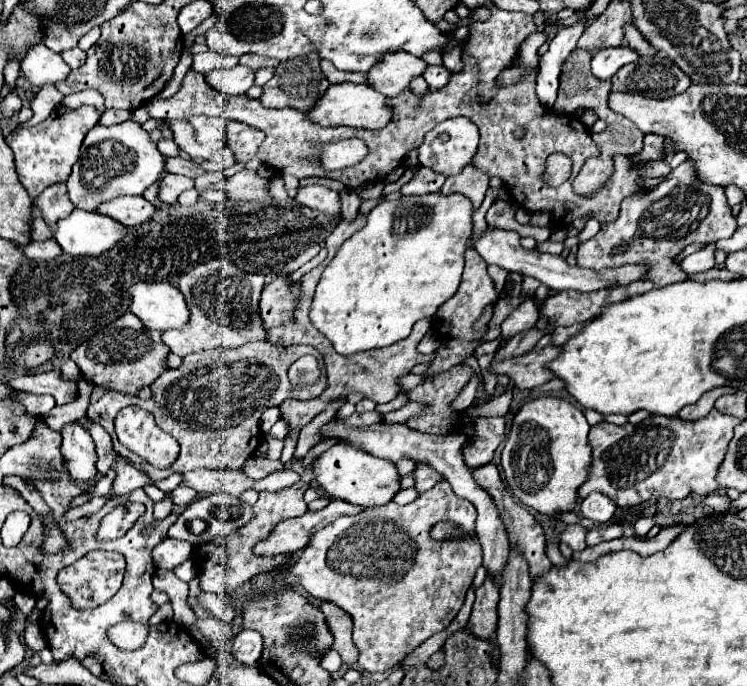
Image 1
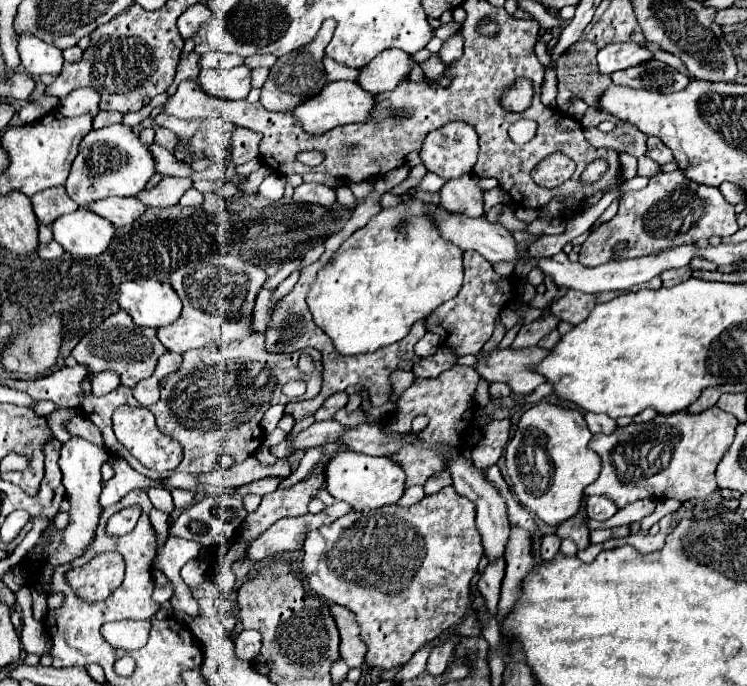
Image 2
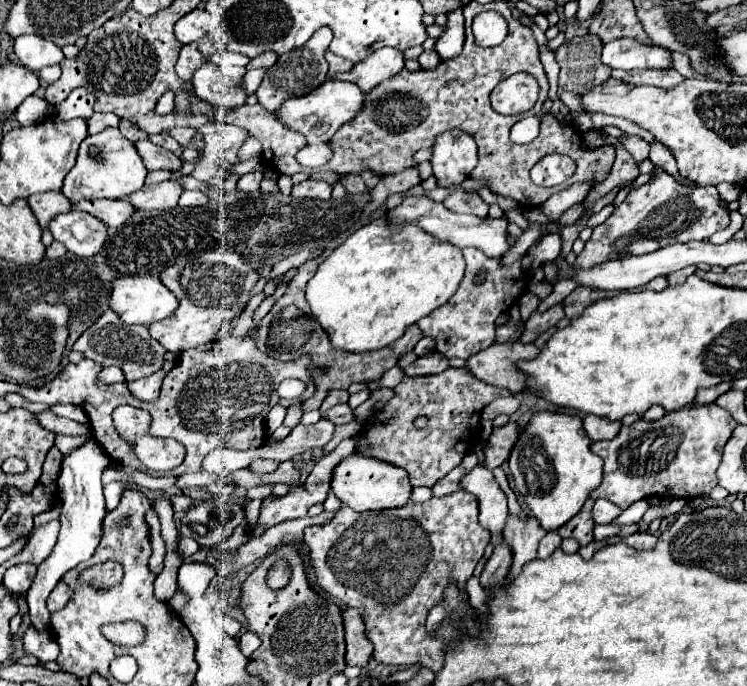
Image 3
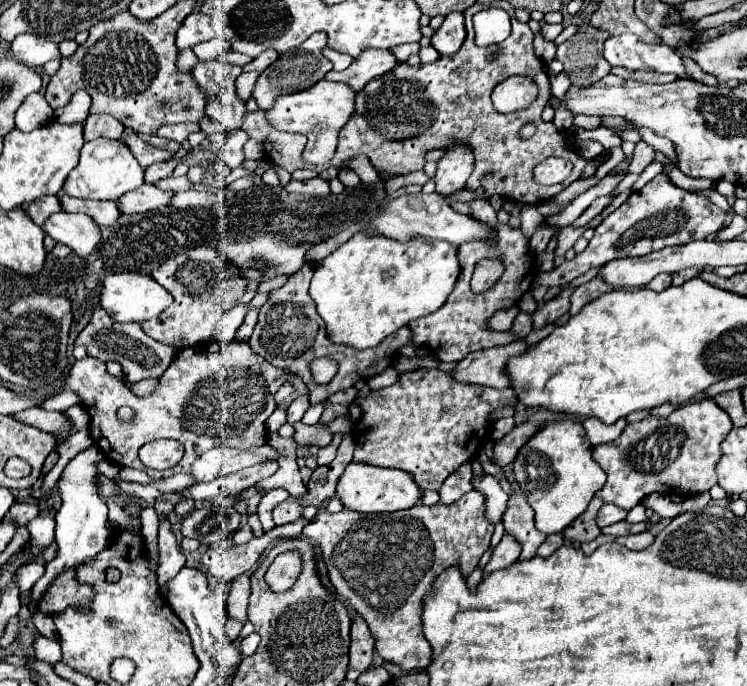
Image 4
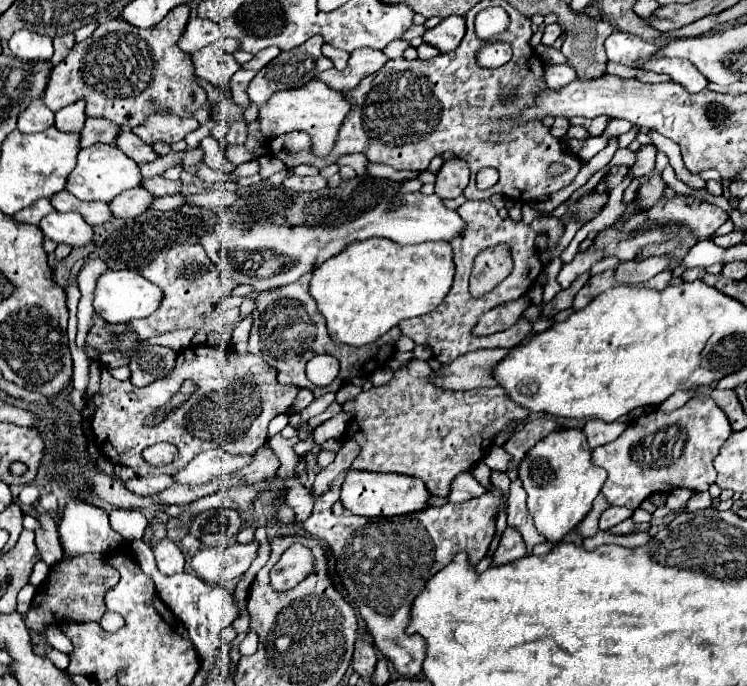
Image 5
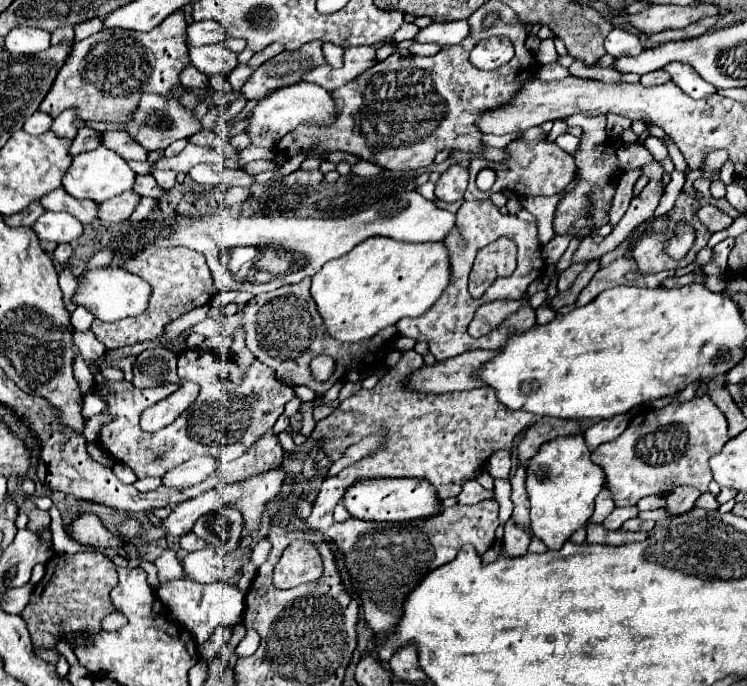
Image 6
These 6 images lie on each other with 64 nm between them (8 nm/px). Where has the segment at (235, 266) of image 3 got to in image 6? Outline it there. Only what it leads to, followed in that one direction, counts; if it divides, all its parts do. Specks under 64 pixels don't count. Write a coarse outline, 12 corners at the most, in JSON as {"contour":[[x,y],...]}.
{"contour":[[148,246],[124,268],[152,284],[144,316],[90,330],[106,348],[164,334],[218,294],[200,252]]}

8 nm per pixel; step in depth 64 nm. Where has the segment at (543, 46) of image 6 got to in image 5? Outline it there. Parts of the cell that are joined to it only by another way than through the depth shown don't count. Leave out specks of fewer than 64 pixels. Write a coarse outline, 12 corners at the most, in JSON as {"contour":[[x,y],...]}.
{"contour":[[558,24],[545,26],[541,43],[552,46],[562,34]]}

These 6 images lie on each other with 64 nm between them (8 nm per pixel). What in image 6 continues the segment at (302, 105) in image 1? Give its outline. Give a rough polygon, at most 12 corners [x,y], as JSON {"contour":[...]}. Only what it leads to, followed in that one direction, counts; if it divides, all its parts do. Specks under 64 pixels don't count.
{"contour":[[322,42],[264,62],[244,84],[248,100],[302,82],[324,66]]}

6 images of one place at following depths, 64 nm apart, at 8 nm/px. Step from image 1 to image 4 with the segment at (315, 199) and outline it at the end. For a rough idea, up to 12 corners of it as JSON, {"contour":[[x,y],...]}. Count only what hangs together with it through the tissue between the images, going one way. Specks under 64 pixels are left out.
{"contour":[[322,178],[292,180],[286,190],[308,196],[328,196],[330,186]]}

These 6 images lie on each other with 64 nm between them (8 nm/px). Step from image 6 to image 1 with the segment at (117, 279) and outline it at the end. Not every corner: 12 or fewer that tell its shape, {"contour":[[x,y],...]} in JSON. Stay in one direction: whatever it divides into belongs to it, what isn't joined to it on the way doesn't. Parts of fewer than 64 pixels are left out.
{"contour":[[168,282],[136,284],[130,310],[152,330],[190,322]]}

